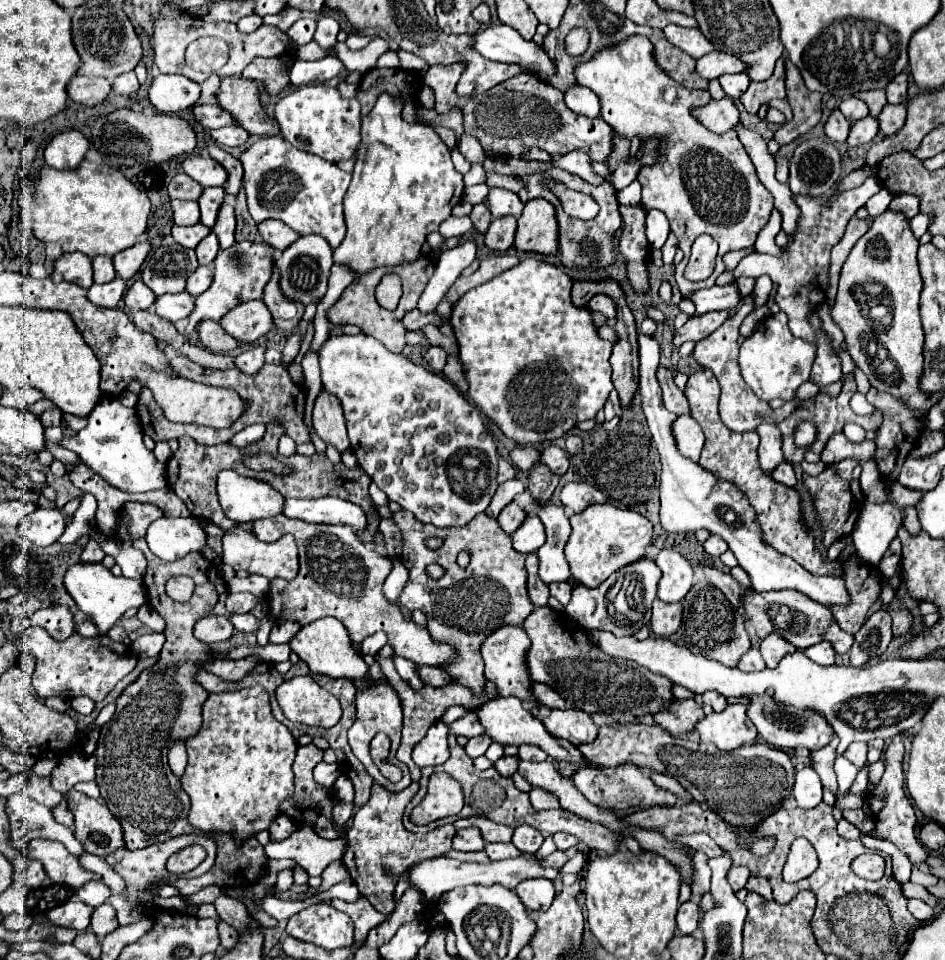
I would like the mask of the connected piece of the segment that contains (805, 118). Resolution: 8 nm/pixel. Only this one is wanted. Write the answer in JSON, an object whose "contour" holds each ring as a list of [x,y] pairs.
{"contour":[[[783,54],[785,58],[785,84],[787,84],[787,100],[793,108],[793,120],[785,122],[777,132],[777,142],[789,144],[803,132],[809,132],[819,120],[821,120],[821,94],[809,92],[803,84],[803,78],[797,70],[797,66]]]}

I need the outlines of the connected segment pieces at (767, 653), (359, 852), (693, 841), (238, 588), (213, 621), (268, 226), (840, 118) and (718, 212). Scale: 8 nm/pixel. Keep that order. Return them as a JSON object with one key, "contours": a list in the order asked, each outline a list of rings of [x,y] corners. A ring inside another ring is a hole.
{"contours":[[[[777,634],[761,640],[761,654],[763,654],[763,658],[765,658],[767,668],[777,668],[779,660],[781,660],[783,656],[787,656],[787,654],[793,654],[795,650],[797,650],[797,648],[795,648],[793,644],[789,644],[787,640],[783,640],[783,638],[777,636]]],[[[411,782],[409,788],[401,792],[389,792],[381,784],[373,784],[369,802],[357,810],[353,816],[353,824],[347,830],[347,850],[343,856],[343,864],[347,866],[347,872],[359,886],[359,894],[365,896],[375,910],[389,916],[395,910],[395,884],[399,876],[409,870],[415,862],[423,858],[435,858],[443,856],[451,850],[451,840],[455,836],[455,826],[445,824],[425,834],[413,834],[403,828],[403,810],[419,790],[419,782]]],[[[689,834],[689,836],[679,836],[677,838],[681,844],[689,846],[691,850],[701,850],[705,852],[709,858],[721,856],[721,848],[717,848],[717,844],[713,844],[713,840],[707,834]]],[[[251,574],[249,578],[241,578],[241,580],[229,584],[229,592],[251,592],[257,598],[265,596],[267,590],[269,590],[269,580],[263,576],[257,576],[257,574]]],[[[207,616],[205,620],[195,624],[195,636],[197,636],[197,640],[201,640],[205,644],[229,640],[231,634],[233,634],[233,626],[227,616],[223,616],[223,618],[221,616]]],[[[265,220],[265,222],[261,222],[259,224],[259,234],[275,250],[285,250],[295,240],[301,238],[301,234],[297,234],[293,228],[289,228],[287,224],[283,224],[279,220]]],[[[833,110],[827,124],[824,125],[824,132],[827,134],[827,138],[831,142],[845,142],[847,140],[847,134],[849,134],[851,128],[851,122],[839,112],[839,110]]],[[[635,36],[625,40],[625,44],[601,50],[593,60],[579,64],[575,76],[581,86],[587,86],[599,96],[601,118],[613,130],[627,138],[637,134],[641,142],[649,140],[649,136],[661,136],[663,158],[657,160],[653,168],[643,168],[639,172],[643,192],[641,204],[647,210],[657,208],[667,216],[671,232],[685,252],[683,262],[675,266],[675,280],[681,294],[689,296],[689,292],[714,286],[719,274],[725,272],[723,254],[751,248],[773,210],[773,196],[769,196],[769,190],[757,180],[753,162],[737,140],[737,132],[713,134],[693,120],[691,108],[707,104],[711,100],[709,92],[685,88],[675,80],[669,80],[669,76],[653,64],[653,44],[645,38]],[[703,232],[711,234],[719,244],[715,270],[707,280],[689,282],[683,276],[689,248]]]]}

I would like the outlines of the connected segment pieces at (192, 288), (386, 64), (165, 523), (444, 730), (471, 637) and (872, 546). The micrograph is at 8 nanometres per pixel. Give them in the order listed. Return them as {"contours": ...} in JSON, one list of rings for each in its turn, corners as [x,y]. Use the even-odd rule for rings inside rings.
{"contours":[[[[199,266],[189,278],[187,278],[187,286],[185,290],[191,296],[199,296],[201,292],[205,292],[205,288],[209,288],[209,284],[213,282],[213,270],[209,266]]],[[[389,50],[389,52],[385,52],[385,54],[379,58],[377,66],[379,66],[379,68],[401,68],[401,62],[399,62],[399,56]]],[[[161,516],[147,528],[149,550],[165,560],[173,562],[189,552],[199,552],[207,544],[207,534],[199,526],[197,518],[167,518]]],[[[445,722],[433,724],[425,738],[415,746],[413,750],[413,762],[423,768],[423,766],[439,766],[447,762],[449,758],[449,746],[447,746],[447,736],[449,728]]],[[[407,510],[395,512],[393,518],[405,536],[401,562],[409,570],[409,580],[399,596],[399,604],[409,610],[423,610],[427,614],[427,628],[433,632],[433,638],[445,640],[461,652],[461,660],[443,670],[453,676],[453,682],[469,684],[473,692],[481,692],[481,688],[485,688],[483,660],[479,652],[481,642],[501,624],[523,624],[525,616],[533,610],[533,604],[529,604],[529,596],[525,592],[525,554],[513,552],[511,536],[505,534],[499,522],[487,514],[475,516],[475,520],[465,528],[435,528],[431,524],[421,524]],[[427,536],[443,538],[443,548],[431,552],[425,546]],[[461,550],[471,550],[471,564],[467,568],[459,568],[455,564]],[[429,564],[443,566],[445,574],[439,580],[431,578],[427,574]]],[[[865,502],[861,516],[855,524],[855,530],[851,534],[857,556],[877,566],[901,526],[903,526],[901,510],[897,510],[893,504]]]]}

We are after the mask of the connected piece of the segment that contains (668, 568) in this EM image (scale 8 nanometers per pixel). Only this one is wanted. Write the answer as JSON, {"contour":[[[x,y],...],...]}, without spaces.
{"contour":[[[661,550],[655,558],[663,576],[657,584],[657,598],[663,602],[681,602],[693,586],[691,564],[675,550]]]}

